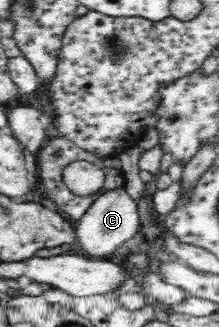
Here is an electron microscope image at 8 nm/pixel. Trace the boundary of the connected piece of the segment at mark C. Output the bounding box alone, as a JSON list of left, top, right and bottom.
[74,187,140,258]

